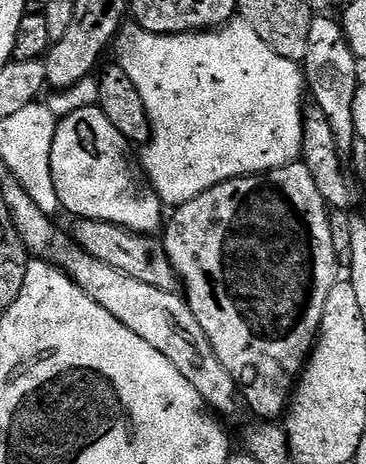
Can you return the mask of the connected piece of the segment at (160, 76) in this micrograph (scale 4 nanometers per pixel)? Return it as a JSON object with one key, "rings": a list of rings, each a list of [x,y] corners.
{"rings":[[[234,17],[225,24],[224,27],[219,27],[216,29],[210,29],[207,31],[187,31],[184,35],[156,35],[151,33],[147,29],[138,27],[136,22],[129,21],[126,22],[115,36],[115,42],[113,45],[114,49],[117,49],[117,65],[121,67],[135,84],[135,89],[139,92],[139,97],[143,97],[143,106],[147,108],[147,117],[149,118],[149,124],[151,125],[151,138],[147,144],[147,150],[153,155],[165,155],[165,175],[169,179],[193,179],[194,192],[206,191],[211,189],[215,185],[219,185],[223,181],[228,179],[242,179],[245,175],[261,175],[265,171],[270,171],[276,167],[282,167],[288,163],[295,163],[301,159],[301,146],[303,145],[303,119],[301,117],[301,112],[303,110],[303,102],[301,103],[301,98],[306,98],[307,95],[307,84],[302,71],[302,68],[291,62],[287,57],[279,57],[279,53],[275,53],[275,49],[271,49],[271,45],[267,45],[267,41],[263,41],[263,37],[259,37],[259,33],[255,33],[255,29],[251,29],[251,25],[247,25],[247,21],[240,17]]]}

